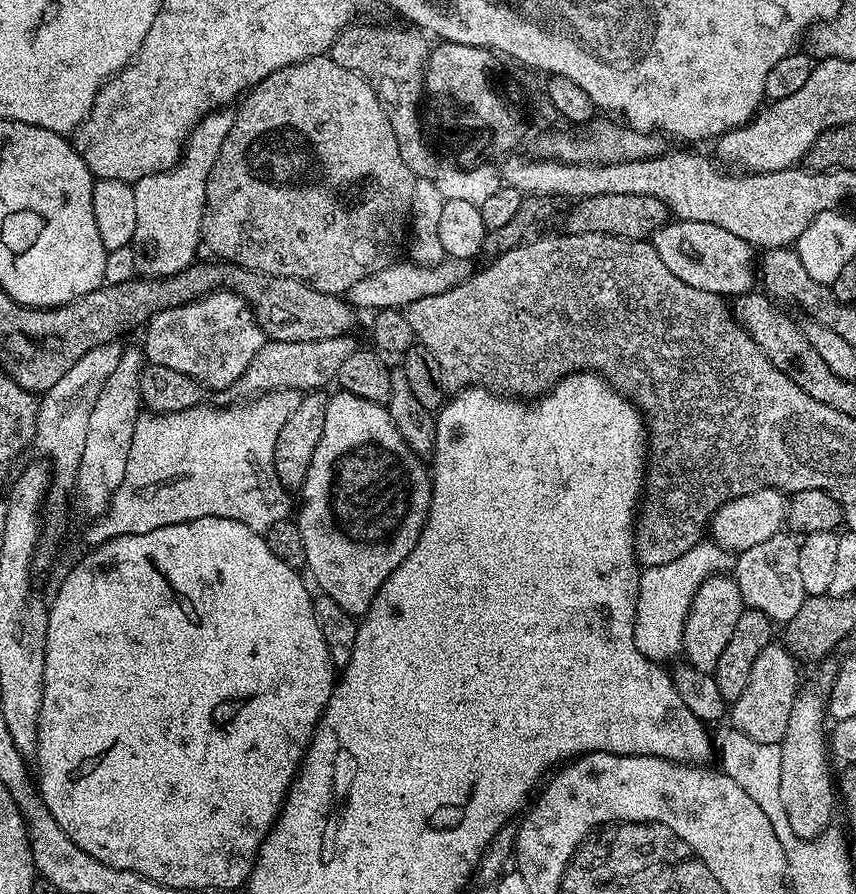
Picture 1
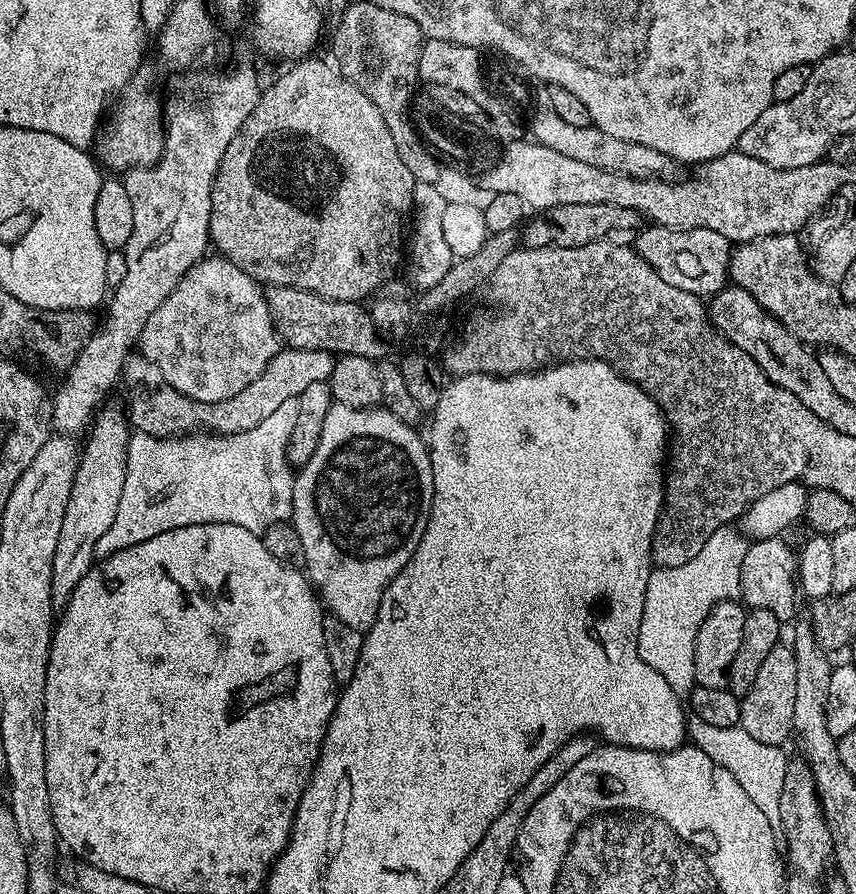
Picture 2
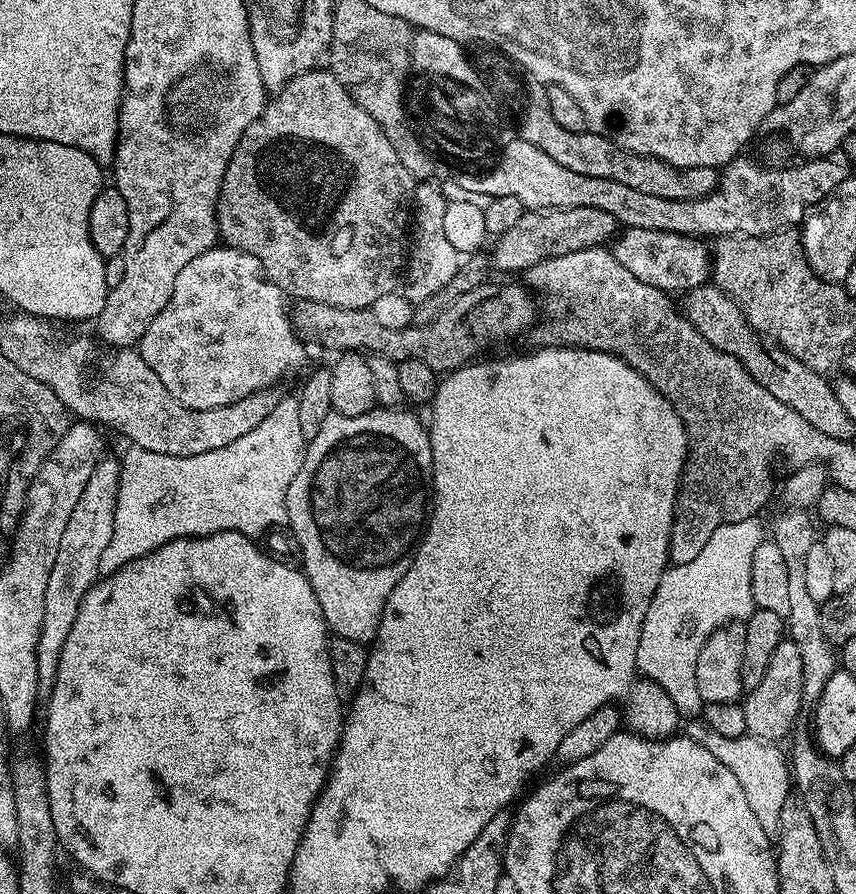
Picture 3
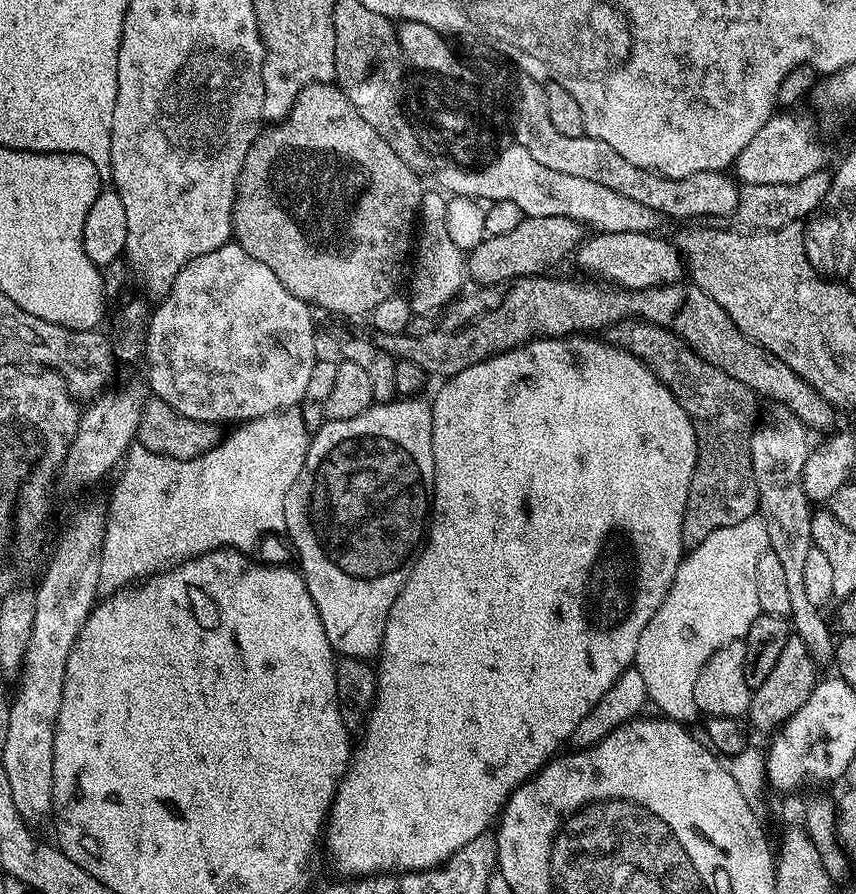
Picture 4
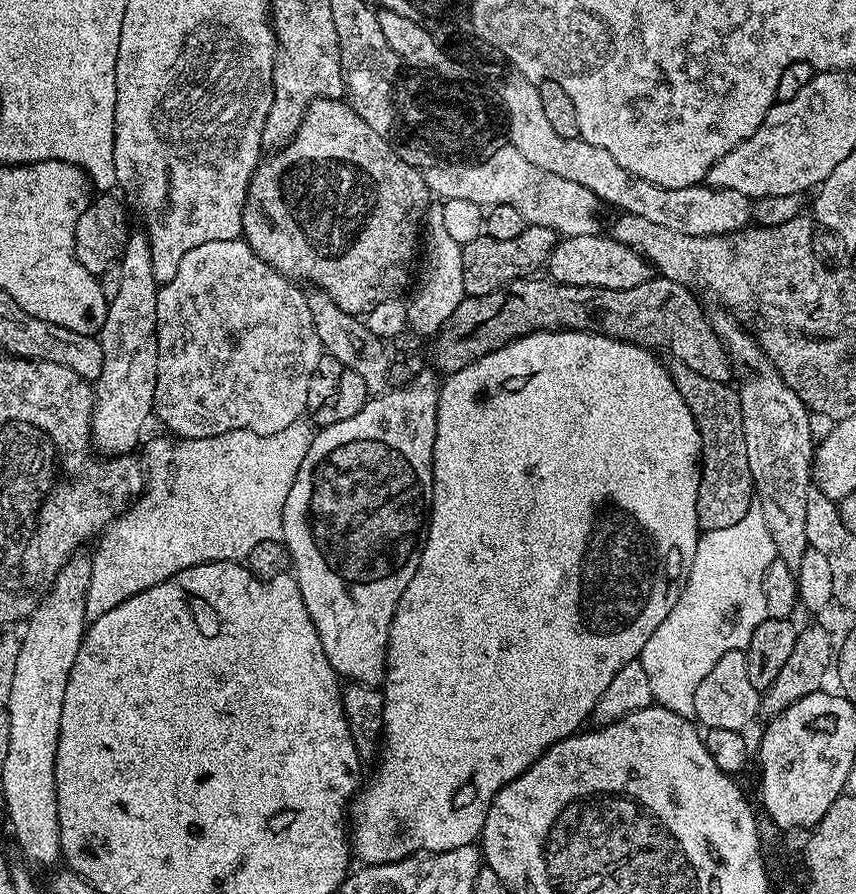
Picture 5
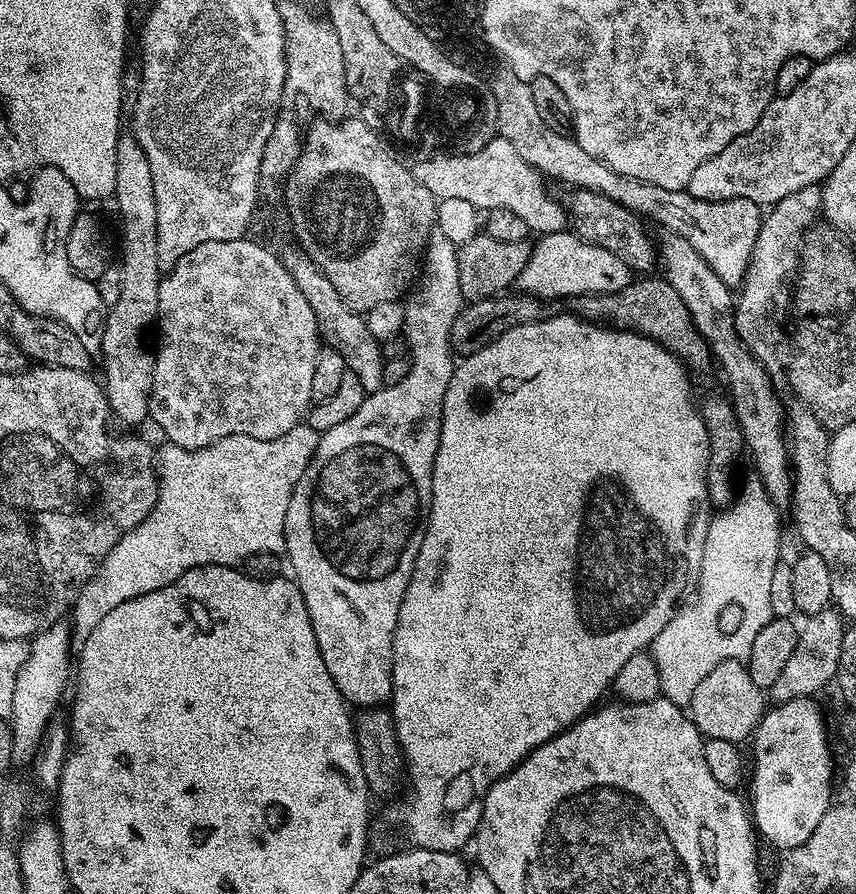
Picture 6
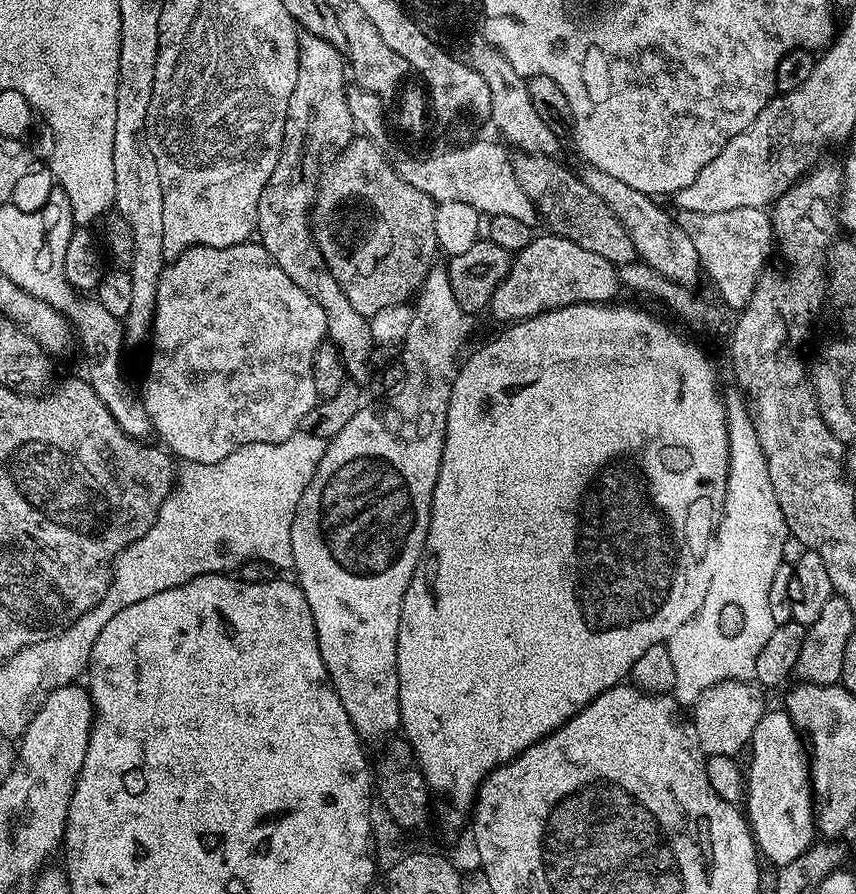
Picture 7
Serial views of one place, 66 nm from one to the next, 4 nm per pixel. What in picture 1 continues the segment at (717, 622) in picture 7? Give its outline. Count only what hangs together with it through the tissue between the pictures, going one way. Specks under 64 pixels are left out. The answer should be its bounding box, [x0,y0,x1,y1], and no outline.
[634,542,730,662]

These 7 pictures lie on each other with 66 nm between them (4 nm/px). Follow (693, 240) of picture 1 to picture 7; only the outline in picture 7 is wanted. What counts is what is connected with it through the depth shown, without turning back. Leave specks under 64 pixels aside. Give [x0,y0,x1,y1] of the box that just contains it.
[489,232,620,324]

